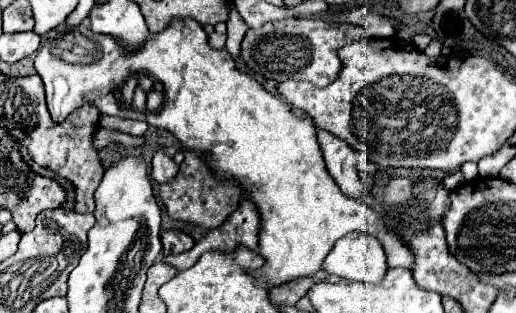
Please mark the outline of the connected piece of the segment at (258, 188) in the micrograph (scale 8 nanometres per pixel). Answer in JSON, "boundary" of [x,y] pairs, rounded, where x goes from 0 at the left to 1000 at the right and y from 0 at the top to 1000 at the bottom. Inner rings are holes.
{"boundary":[[[337,58],[318,96],[291,109],[291,128],[283,128],[264,166],[244,166],[240,147],[221,115],[178,102],[167,77],[155,77],[147,89],[116,89],[109,121],[89,134],[74,160],[66,217],[85,256],[93,351],[109,390],[124,383],[124,371],[132,371],[143,345],[167,326],[178,326],[198,364],[283,383],[291,403],[333,422],[357,460],[357,473],[368,473],[380,486],[407,486],[411,498],[403,530],[411,530],[426,569],[453,562],[465,581],[473,620],[484,620],[484,633],[496,645],[508,684],[504,812],[516,824],[516,843],[512,856],[488,875],[512,895],[516,914],[531,920],[578,888],[593,888],[593,882],[605,888],[616,863],[624,863],[624,843],[636,805],[643,799],[647,773],[671,754],[674,741],[709,741],[709,703],[713,703],[713,748],[729,754],[748,799],[752,850],[760,856],[802,850],[802,805],[795,799],[795,786],[783,780],[771,760],[771,748],[756,741],[756,728],[744,716],[744,703],[733,684],[717,684],[705,645],[690,633],[674,633],[671,620],[659,613],[647,569],[632,550],[628,505],[612,454],[609,396],[597,377],[593,383],[574,377],[558,351],[547,313],[512,288],[512,275],[496,262],[492,243],[465,230],[438,160],[411,153],[403,141],[403,109],[380,64]],[[271,230],[283,230],[302,262],[298,281],[318,300],[318,319],[302,358],[264,358],[260,345],[244,345],[236,307],[229,307],[229,288],[244,262],[244,249],[252,236],[271,236]],[[190,281],[205,281],[209,300],[202,307],[186,300]]]}

